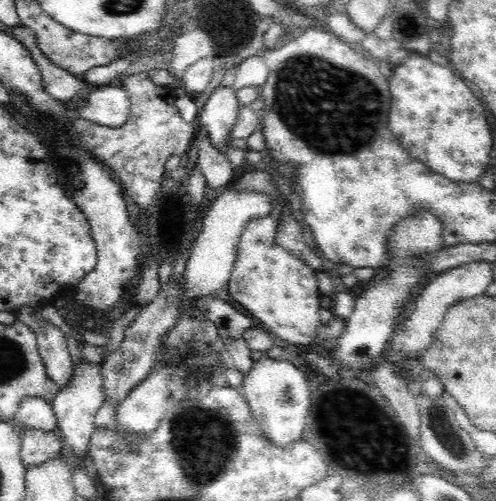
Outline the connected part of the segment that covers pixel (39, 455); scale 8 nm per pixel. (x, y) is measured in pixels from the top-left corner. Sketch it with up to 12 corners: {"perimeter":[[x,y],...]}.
{"perimeter":[[24,428],[21,460],[26,467],[61,457],[54,431]]}

